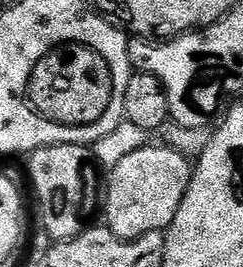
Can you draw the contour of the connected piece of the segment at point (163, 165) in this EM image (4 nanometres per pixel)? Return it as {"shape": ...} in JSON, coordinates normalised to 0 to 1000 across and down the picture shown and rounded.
{"shape":[[[609,539],[564,569],[531,569],[498,614],[453,625],[440,667],[440,745],[424,757],[432,839],[481,884],[576,891],[613,869],[683,865],[712,839],[712,809],[728,809],[728,779],[745,779],[745,749],[761,749],[761,719],[786,685],[790,610],[745,569],[683,539]]]}

